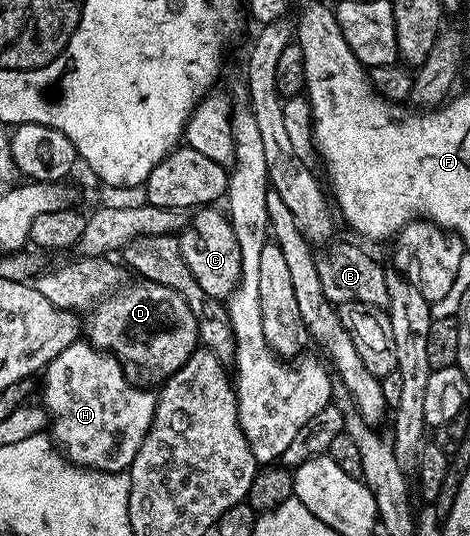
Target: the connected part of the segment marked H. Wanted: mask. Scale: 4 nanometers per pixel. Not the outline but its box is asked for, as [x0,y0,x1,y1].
[40,339,158,473]

